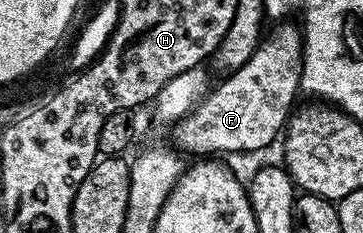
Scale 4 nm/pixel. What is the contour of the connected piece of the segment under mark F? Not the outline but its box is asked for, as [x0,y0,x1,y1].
[172,21,303,157]

